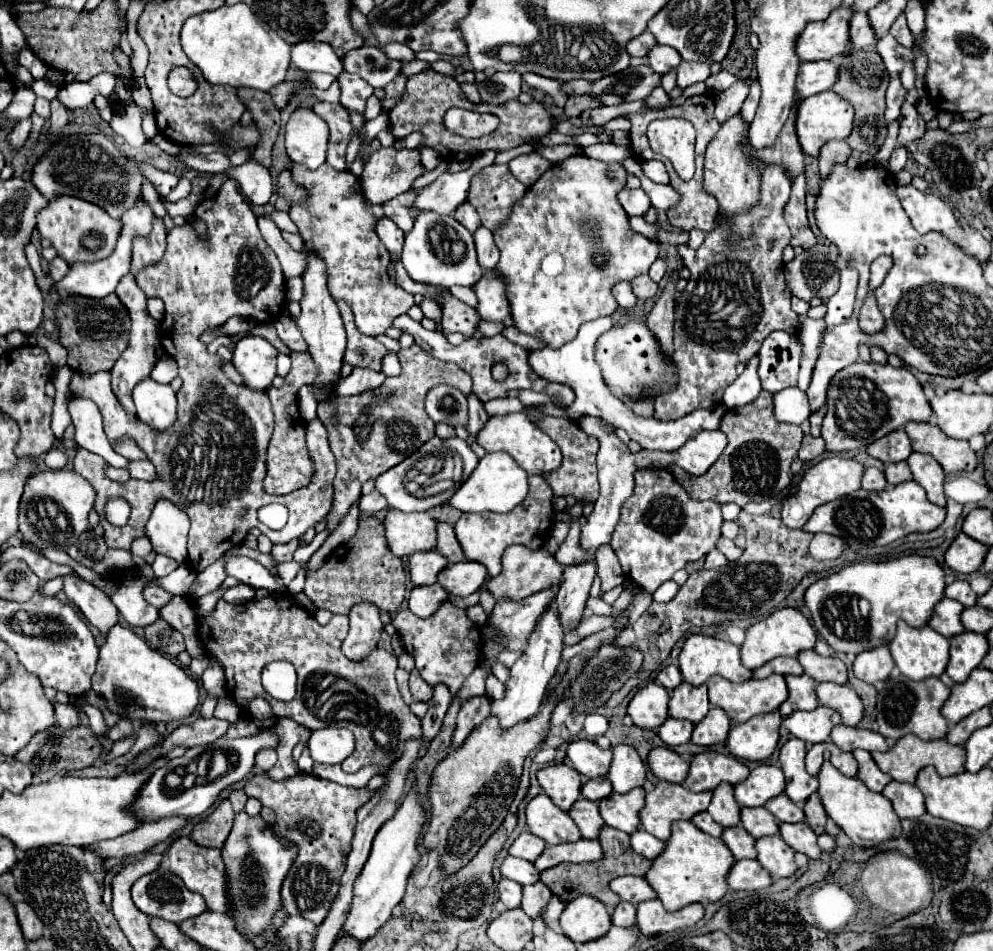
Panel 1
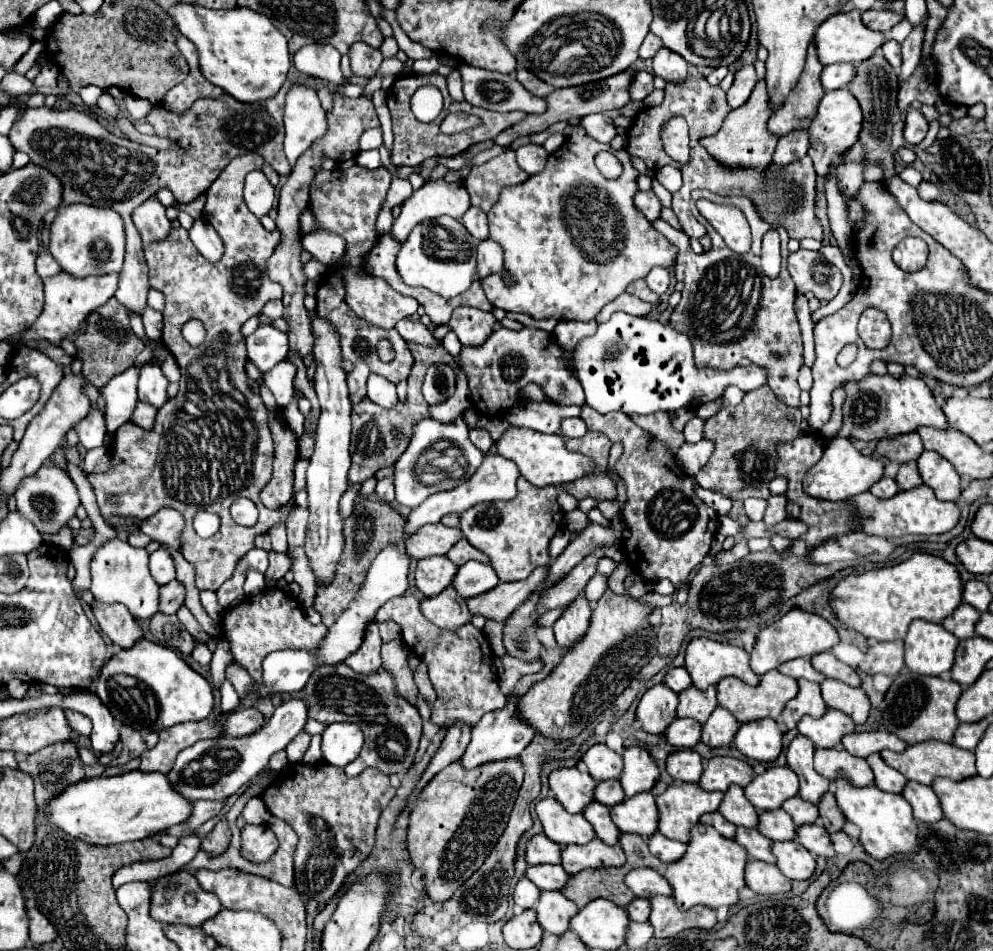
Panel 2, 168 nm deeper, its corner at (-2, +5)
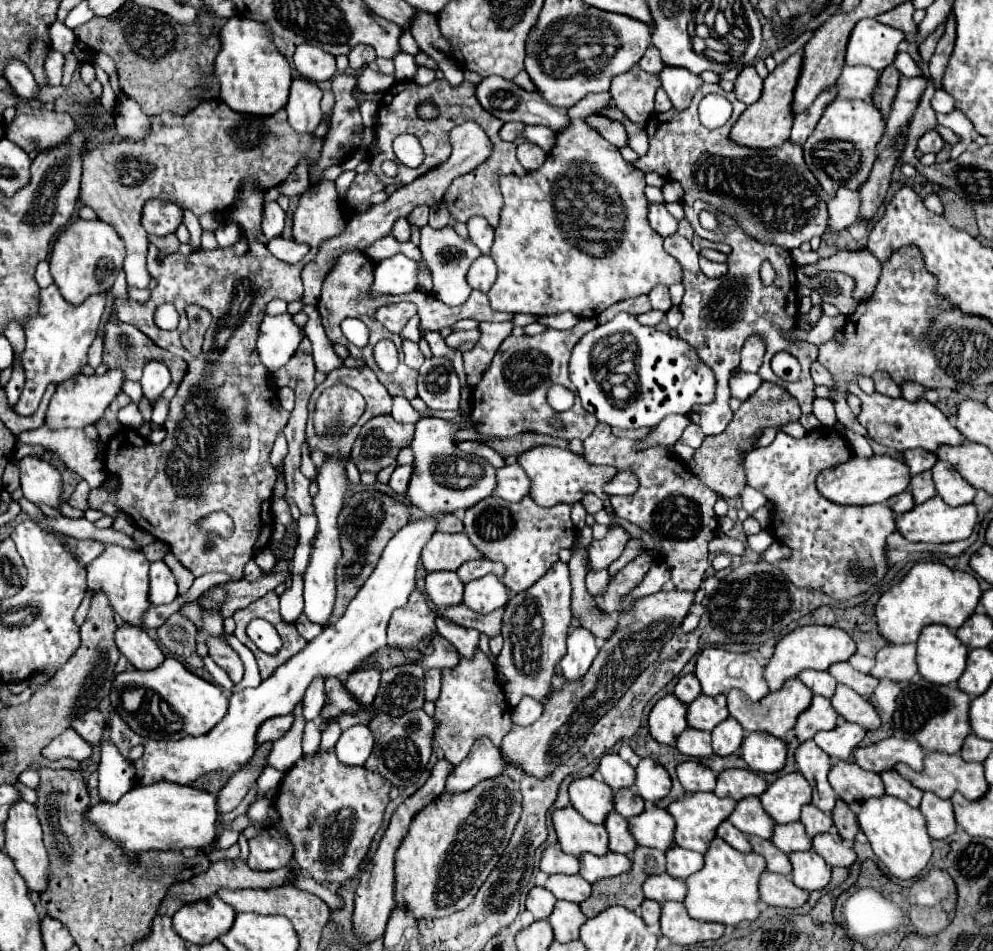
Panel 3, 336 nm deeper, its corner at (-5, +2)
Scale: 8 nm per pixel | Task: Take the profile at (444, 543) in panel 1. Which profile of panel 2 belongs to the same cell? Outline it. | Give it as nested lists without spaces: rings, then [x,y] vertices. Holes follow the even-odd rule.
[[[467,539],[457,541],[457,545],[453,545],[453,549],[447,553],[447,557],[449,557],[455,565],[463,565],[463,563],[469,561],[469,559],[475,559],[475,561],[481,561],[481,563],[489,563],[487,555],[481,553],[481,551],[477,551],[475,547],[471,547]]]

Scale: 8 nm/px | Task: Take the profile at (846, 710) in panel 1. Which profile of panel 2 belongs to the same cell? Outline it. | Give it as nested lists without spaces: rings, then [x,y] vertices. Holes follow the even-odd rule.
[[[825,679],[821,681],[821,693],[827,707],[843,711],[857,725],[865,723],[869,715],[869,699],[861,687],[851,687],[835,679]]]

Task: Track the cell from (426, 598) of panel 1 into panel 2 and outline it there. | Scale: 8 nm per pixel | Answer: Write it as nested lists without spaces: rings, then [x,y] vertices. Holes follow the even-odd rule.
[[[451,585],[449,589],[443,589],[437,597],[425,597],[421,601],[421,611],[431,623],[441,629],[457,629],[463,623],[471,621],[465,599],[461,599]]]

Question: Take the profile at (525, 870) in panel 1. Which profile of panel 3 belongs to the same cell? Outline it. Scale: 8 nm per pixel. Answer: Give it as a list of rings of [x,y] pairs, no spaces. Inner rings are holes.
[[[550,876],[546,882],[546,890],[550,890],[558,900],[568,900],[574,904],[584,902],[592,894],[592,884],[588,884],[582,876]]]

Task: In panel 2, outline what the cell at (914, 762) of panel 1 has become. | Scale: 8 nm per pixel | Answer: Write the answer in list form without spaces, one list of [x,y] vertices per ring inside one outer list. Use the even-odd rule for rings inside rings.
[[[921,741],[921,743],[915,743],[913,747],[909,745],[905,749],[905,753],[893,753],[893,751],[885,749],[885,751],[881,751],[881,757],[889,767],[897,769],[909,781],[917,781],[923,785],[929,785],[933,781],[933,777],[947,777],[947,779],[959,781],[959,779],[977,775],[973,751],[957,749],[953,743],[943,743],[943,741]]]

